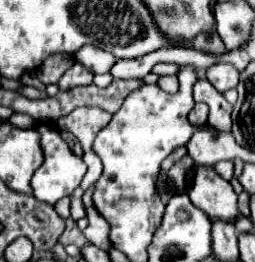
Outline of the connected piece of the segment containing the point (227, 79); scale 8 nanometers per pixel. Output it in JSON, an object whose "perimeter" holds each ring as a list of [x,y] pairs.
{"perimeter":[[[216,63],[206,69],[206,79],[220,91],[224,93],[226,89],[232,89],[238,85],[238,69],[232,67],[230,63]]]}

